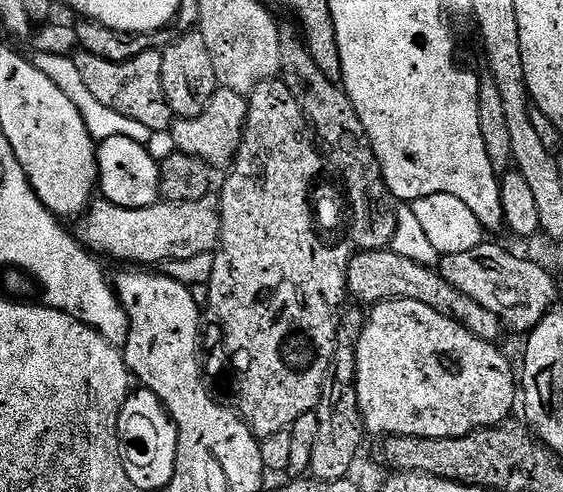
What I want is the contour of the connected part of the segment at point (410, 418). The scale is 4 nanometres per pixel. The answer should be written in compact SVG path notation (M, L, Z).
M406 299L384 300L382 303L373 304L369 311L370 316L367 317L366 324L360 327L358 341L352 347L352 351L354 351L354 360L352 359L354 368L353 384L358 398L358 408L362 414L362 425L369 434L371 431L374 435L382 435L381 437L403 435L404 437L436 437L437 439L452 437L455 439L461 435L466 435L470 431L478 431L482 427L491 427L511 418L513 411L510 410L513 409L514 403L516 407L516 371L515 368L514 371L510 368L505 353L498 348L500 346L481 339L480 336L474 335L457 320L441 315L436 309L418 301Z

